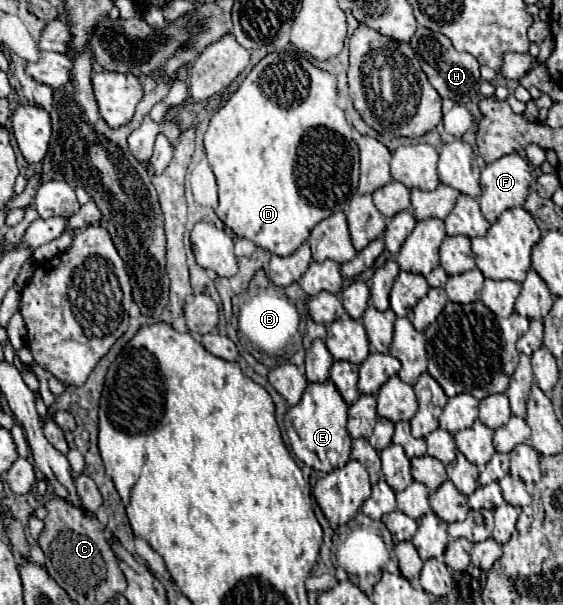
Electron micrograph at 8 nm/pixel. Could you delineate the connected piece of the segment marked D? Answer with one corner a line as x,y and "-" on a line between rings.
298,51
270,53
248,73
248,77
242,81
238,91
234,95
230,95
230,99
212,115
208,131
204,135
204,147
206,147
208,163
216,175
216,181
218,181
220,205
216,207
216,215
220,217
220,221
228,229
234,231
234,235
250,239
258,247
262,247
274,255
288,257
308,239
308,235
316,223
320,223
322,219
330,217
336,211
342,211
344,203
356,195
356,189
358,189
358,145
352,139
352,129
344,119
344,111
336,105
336,97
338,97
336,77
314,67
302,53
298,53

